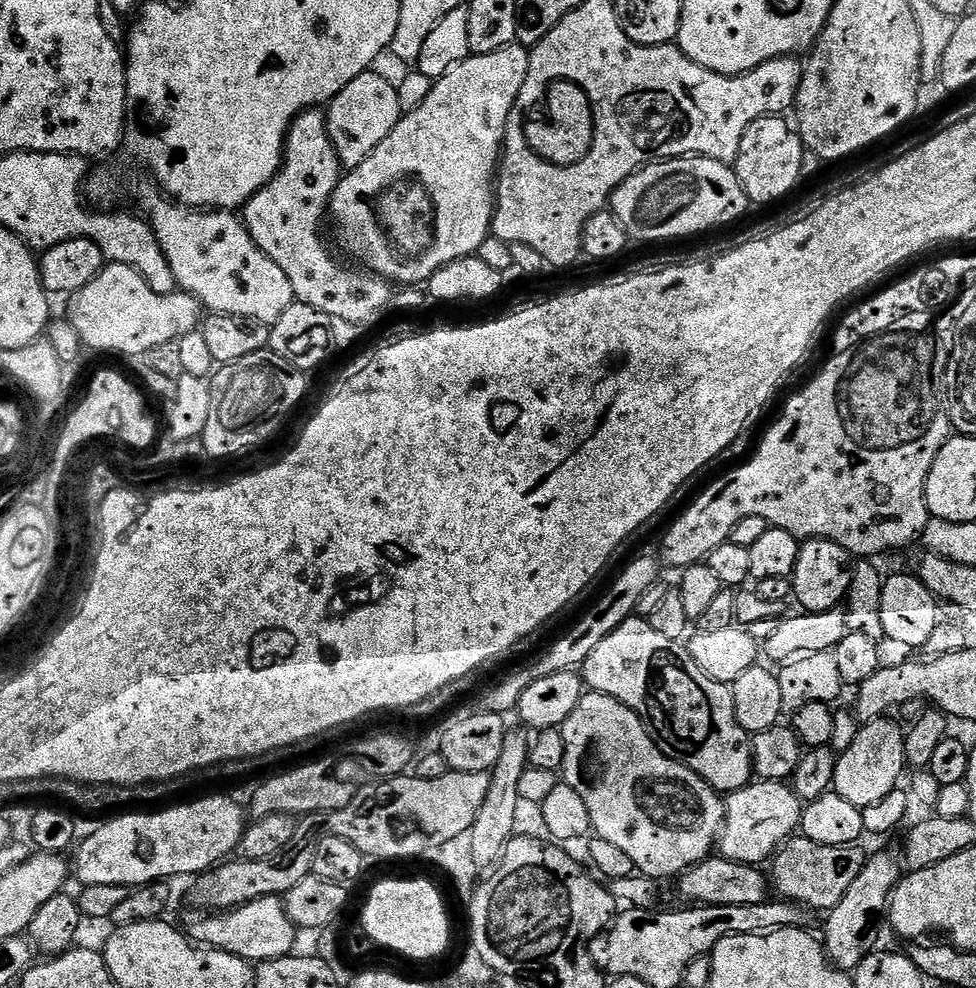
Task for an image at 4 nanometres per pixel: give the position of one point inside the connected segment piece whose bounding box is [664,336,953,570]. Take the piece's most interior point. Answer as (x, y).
(847, 461)

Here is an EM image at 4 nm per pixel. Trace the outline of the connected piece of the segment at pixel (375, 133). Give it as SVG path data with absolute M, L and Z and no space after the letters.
M376 70L363 72L346 90L342 90L327 105L326 119L328 122L328 137L338 154L341 165L351 170L358 167L394 130L400 120L400 96L396 88L384 76L379 76Z

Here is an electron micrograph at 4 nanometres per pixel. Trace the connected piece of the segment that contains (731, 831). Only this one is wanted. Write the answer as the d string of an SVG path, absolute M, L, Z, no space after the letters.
M757 779L745 788L727 793L724 827L718 836L719 855L730 862L763 865L763 860L767 861L799 829L801 815L800 796L791 783L783 780Z

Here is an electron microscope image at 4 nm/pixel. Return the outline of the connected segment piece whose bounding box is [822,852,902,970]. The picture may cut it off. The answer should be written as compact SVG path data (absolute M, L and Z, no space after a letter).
M880 852L877 856L869 855L864 861L864 868L850 882L850 890L842 894L842 902L827 913L828 921L824 924L822 943L828 959L837 968L854 970L867 956L871 956L880 940L880 928L876 923L887 917L892 891L902 879L901 865L892 856Z

